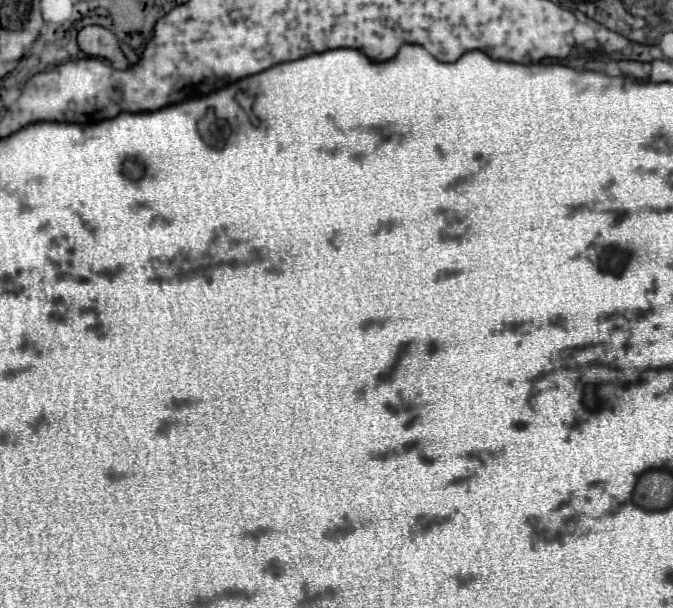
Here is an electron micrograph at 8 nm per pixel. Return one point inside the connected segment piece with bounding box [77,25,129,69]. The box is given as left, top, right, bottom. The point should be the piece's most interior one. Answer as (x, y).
(96, 41)

